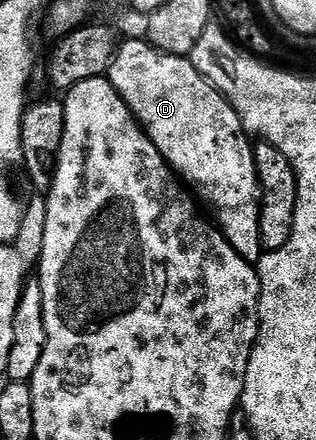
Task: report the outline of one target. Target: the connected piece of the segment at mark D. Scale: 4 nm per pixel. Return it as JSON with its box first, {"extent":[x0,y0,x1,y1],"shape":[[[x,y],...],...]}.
{"extent":[106,37,265,264],"shape":[[[144,37],[128,39],[125,43],[123,40],[117,46],[106,78],[112,82],[114,89],[118,89],[122,101],[126,101],[130,113],[147,133],[148,140],[156,146],[158,153],[162,153],[169,167],[185,184],[193,183],[201,187],[199,202],[216,214],[215,226],[224,234],[234,253],[248,263],[259,264],[265,249],[260,236],[260,182],[252,156],[254,147],[240,123],[238,113],[228,104],[223,93],[217,91],[206,76],[198,73],[191,58],[162,53]]]}

